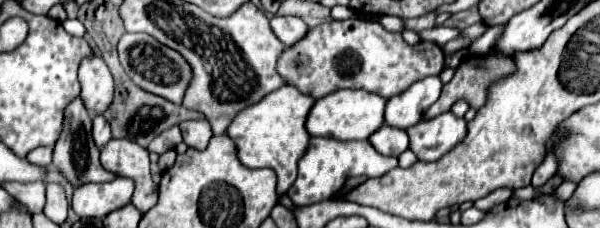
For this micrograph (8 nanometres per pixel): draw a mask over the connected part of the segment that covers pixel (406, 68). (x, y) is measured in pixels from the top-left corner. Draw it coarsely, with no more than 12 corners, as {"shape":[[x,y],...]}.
{"shape":[[379,22],[309,28],[279,56],[313,98],[361,88],[391,98],[443,70],[433,42]]}

